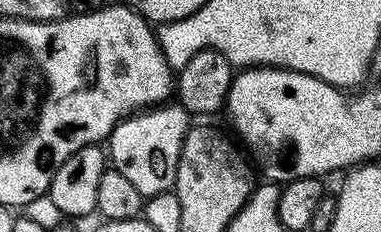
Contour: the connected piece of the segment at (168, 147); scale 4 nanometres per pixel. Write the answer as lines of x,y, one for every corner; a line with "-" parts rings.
154,106
119,120
108,137
108,160
113,171
124,174
143,198
173,189
186,129
192,124
185,108
166,107
170,106

